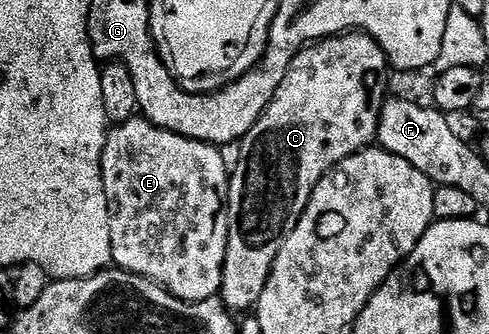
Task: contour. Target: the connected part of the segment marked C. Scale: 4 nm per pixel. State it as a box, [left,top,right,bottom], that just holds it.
[220,30,388,314]

